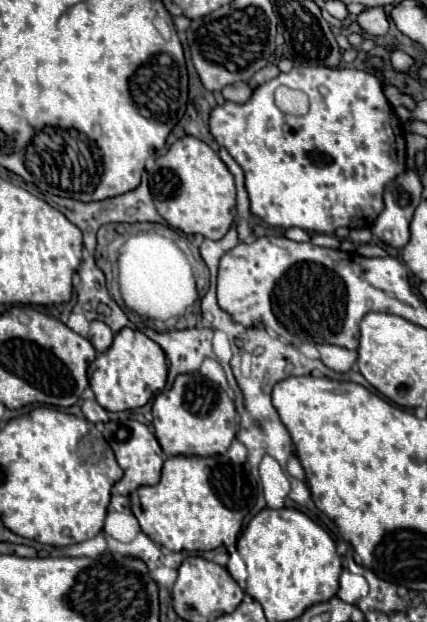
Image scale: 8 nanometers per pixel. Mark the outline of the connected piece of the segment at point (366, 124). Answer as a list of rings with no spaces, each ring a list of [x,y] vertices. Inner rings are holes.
[[[293,67],[275,79],[257,87],[245,105],[217,105],[209,117],[211,135],[229,151],[245,171],[245,189],[251,199],[251,213],[273,227],[301,227],[309,233],[333,235],[339,227],[371,227],[383,211],[383,189],[397,175],[407,171],[405,129],[383,95],[383,83],[377,75],[363,69],[305,69]],[[279,85],[301,89],[309,95],[311,109],[303,117],[285,115],[275,105],[273,93]]]

